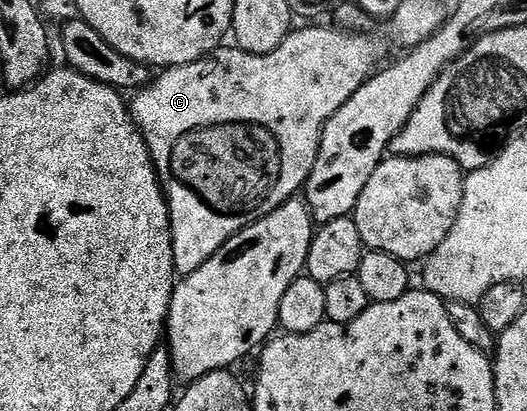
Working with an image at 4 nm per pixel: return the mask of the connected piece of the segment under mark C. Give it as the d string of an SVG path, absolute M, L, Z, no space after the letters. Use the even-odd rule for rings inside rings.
M305 24L302 25L305 26L302 30L300 28L290 30L287 40L283 40L283 44L279 44L279 48L275 48L275 52L252 54L236 48L230 48L230 50L218 48L191 64L162 69L158 73L161 74L158 78L156 75L149 85L132 95L133 122L139 128L143 140L151 152L153 167L157 170L157 179L161 181L161 190L169 205L173 255L178 275L190 274L203 264L207 264L207 260L211 256L215 256L215 252L219 252L219 248L223 248L223 244L227 244L227 240L231 240L231 236L235 236L252 222L257 222L263 216L275 212L275 208L279 208L283 203L289 201L304 187L305 181L311 176L311 168L315 168L315 160L321 143L321 129L325 127L325 121L331 116L335 116L335 112L339 112L339 108L343 108L343 104L347 104L347 100L351 100L351 96L355 96L355 92L359 92L362 84L368 78L373 77L378 69L377 46L371 39L360 38L357 34L348 34L345 30L336 30L333 26L317 25L321 24Z

